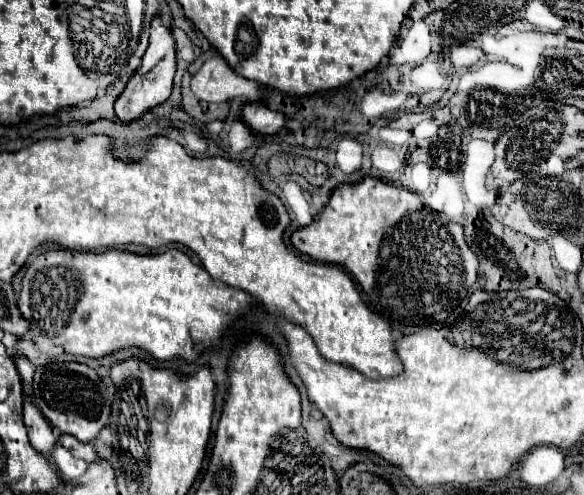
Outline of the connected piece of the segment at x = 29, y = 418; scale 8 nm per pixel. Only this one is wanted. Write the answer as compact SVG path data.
M23 395L23 423L29 431L33 447L37 447L37 451L41 451L43 455L49 455L57 443L57 435L53 433L53 427L41 415L41 411L37 409L37 405L31 401L29 395Z

